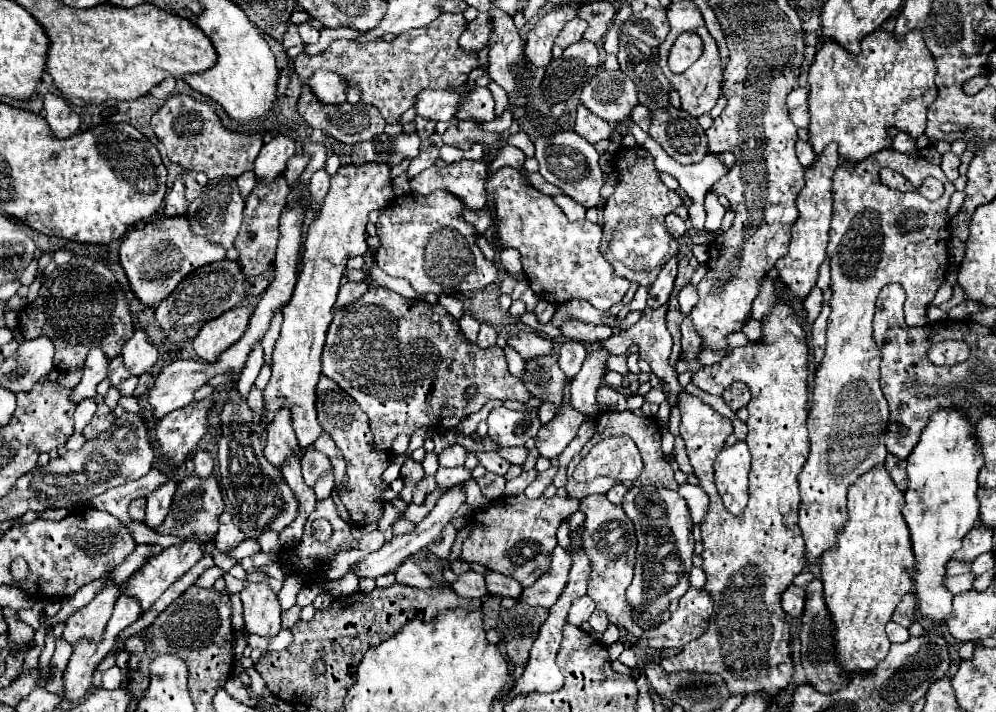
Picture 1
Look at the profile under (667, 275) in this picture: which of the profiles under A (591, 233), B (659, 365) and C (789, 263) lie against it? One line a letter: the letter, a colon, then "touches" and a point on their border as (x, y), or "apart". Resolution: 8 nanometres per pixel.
A: apart
B: touches (657, 308)
C: apart

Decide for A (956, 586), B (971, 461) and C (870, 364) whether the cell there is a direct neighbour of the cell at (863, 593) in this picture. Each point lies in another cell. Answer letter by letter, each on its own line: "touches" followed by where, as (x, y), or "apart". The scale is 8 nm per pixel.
A: apart
B: touches (910, 541)
C: touches (846, 509)

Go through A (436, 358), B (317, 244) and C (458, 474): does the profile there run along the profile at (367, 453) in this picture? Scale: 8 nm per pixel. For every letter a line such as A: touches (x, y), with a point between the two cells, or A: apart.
A: touches (361, 410)
B: touches (315, 404)
C: apart

